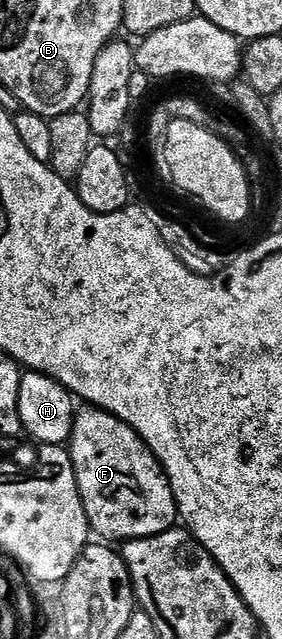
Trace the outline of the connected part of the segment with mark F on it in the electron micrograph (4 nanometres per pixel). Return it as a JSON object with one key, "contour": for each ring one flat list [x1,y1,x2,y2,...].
{"contour":[[85,405,73,416,73,432,67,444,67,450,73,467,77,471,77,484,79,493,83,497,83,509,89,518,90,528,97,531,102,540,142,539,151,535,158,535,168,531,178,522,177,502,173,496,173,490,169,484,165,471,161,468,161,462,151,453,151,449,119,417,107,413,103,409,92,405]]}

